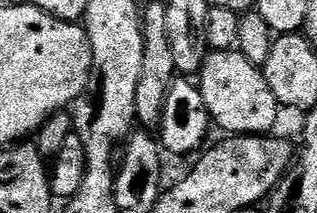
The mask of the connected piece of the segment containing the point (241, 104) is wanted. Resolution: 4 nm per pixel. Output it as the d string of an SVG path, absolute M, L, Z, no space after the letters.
M238 48L234 50L216 50L208 53L205 64L199 69L197 85L201 96L205 100L205 108L209 112L212 123L219 126L227 136L267 136L272 133L275 121L279 118L281 107L273 96L269 84L265 80L260 67L249 64Z

